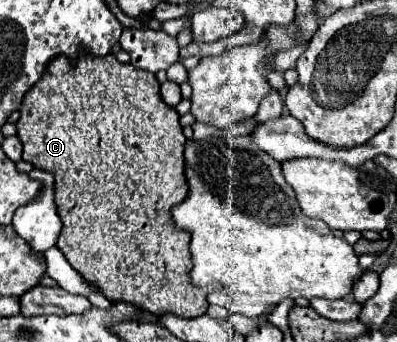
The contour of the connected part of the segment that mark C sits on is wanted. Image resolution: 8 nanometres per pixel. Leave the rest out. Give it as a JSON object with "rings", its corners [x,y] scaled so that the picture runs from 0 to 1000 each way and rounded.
{"rings":[[[209,161],[194,173],[189,196],[179,196],[174,173],[144,167],[113,202],[103,237],[93,237],[88,254],[68,266],[48,325],[53,325],[53,348],[43,354],[43,383],[48,383],[43,401],[58,418],[58,465],[83,477],[98,494],[118,494],[139,518],[139,599],[144,599],[149,635],[159,646],[159,670],[144,699],[144,722],[149,722],[149,734],[159,734],[164,757],[179,763],[179,781],[189,792],[199,792],[219,816],[219,827],[259,845],[259,863],[280,886],[295,886],[300,874],[310,874],[310,886],[340,886],[340,898],[360,898],[365,915],[380,915],[395,927],[406,927],[416,915],[436,915],[446,927],[476,933],[476,927],[501,927],[501,921],[521,915],[521,904],[526,904],[526,886],[516,874],[521,857],[511,845],[491,839],[476,816],[476,787],[481,787],[476,699],[481,699],[481,687],[476,687],[476,675],[451,670],[431,635],[431,611],[441,599],[451,599],[461,582],[471,582],[471,558],[476,558],[471,523],[466,523],[466,465],[461,465],[461,436],[466,436],[471,406],[456,383],[446,325],[411,301],[390,219],[375,208],[340,202],[325,184],[310,190],[285,161],[270,161],[270,167]]]}

